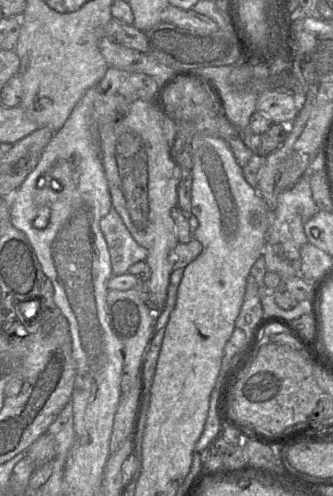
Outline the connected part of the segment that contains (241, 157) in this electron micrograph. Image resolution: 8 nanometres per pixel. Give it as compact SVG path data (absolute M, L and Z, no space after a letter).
M196 75L175 77L163 90L160 96L161 108L170 115L176 116L182 124L178 124L171 155L179 168L177 185L177 206L186 212L191 212L192 186L192 139L196 133L210 134L225 140L230 146L237 163L243 169L249 162L253 151L247 146L238 131L237 126L230 120L215 91Z

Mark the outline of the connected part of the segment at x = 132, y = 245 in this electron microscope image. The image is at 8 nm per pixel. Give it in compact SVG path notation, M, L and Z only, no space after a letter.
M113 208L101 218L99 225L107 243L113 276L127 273L132 264L145 261L147 250L132 238Z

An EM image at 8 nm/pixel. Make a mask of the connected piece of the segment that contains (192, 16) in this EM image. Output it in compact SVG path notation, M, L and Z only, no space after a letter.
M172 5L161 14L161 22L171 23L191 33L217 33L222 30L216 22L193 9L185 10Z

